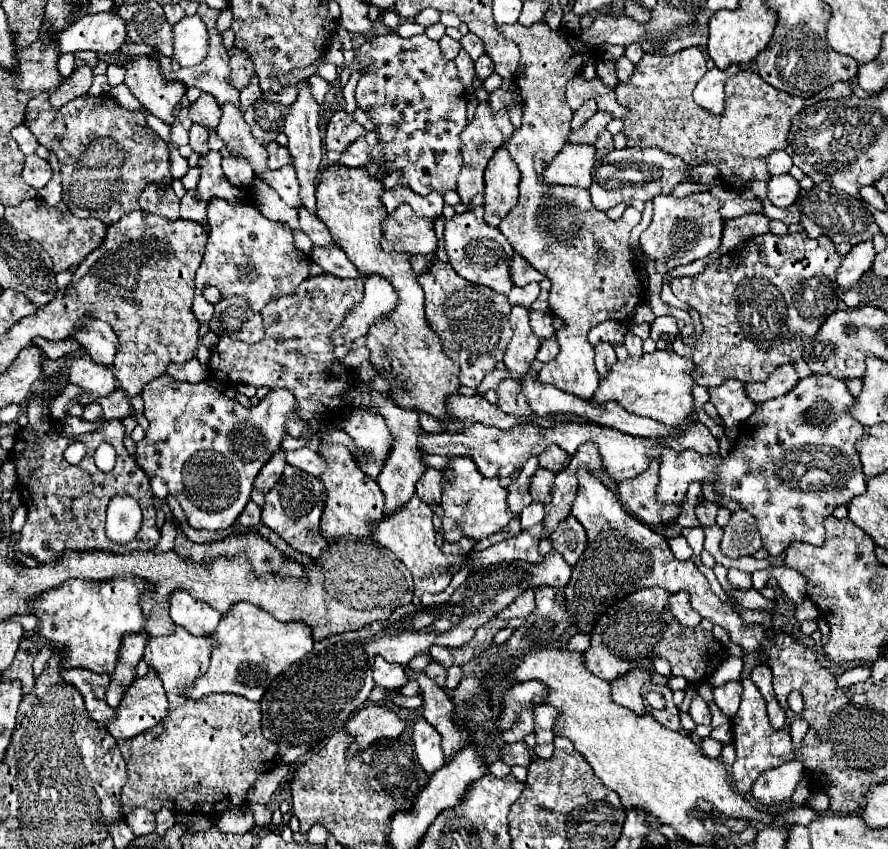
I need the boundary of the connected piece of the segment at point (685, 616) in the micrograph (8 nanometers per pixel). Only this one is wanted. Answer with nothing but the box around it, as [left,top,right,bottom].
[668,592,702,628]

